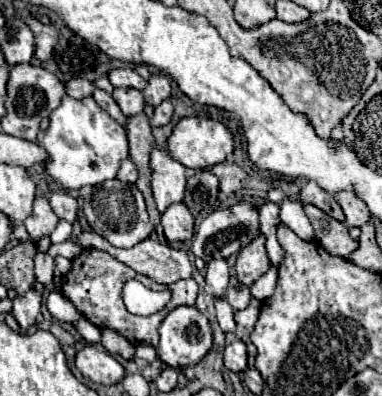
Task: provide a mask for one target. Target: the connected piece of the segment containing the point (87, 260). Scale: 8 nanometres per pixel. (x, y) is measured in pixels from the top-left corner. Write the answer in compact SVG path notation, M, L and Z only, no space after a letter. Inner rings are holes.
M84 249L76 259L72 259L72 269L70 273L64 277L62 281L62 295L72 301L72 305L92 323L96 325L98 329L114 329L116 333L120 333L122 337L126 337L132 345L140 345L140 343L146 343L146 345L152 345L156 347L158 345L158 325L162 323L162 319L176 307L180 305L194 305L196 301L196 295L198 295L198 283L192 279L192 285L190 281L178 281L178 283L172 283L168 287L164 285L158 285L154 283L152 279L144 277L144 275L138 275L134 269L122 265L120 261L116 261L114 257L110 257L108 253L102 253L98 249ZM130 279L138 279L142 285L150 287L152 291L164 291L164 289L170 289L172 291L172 299L170 303L160 309L158 313L154 315L148 315L148 317L140 317L140 315L132 315L128 313L128 309L124 307L124 301L122 301L122 287L126 281Z

